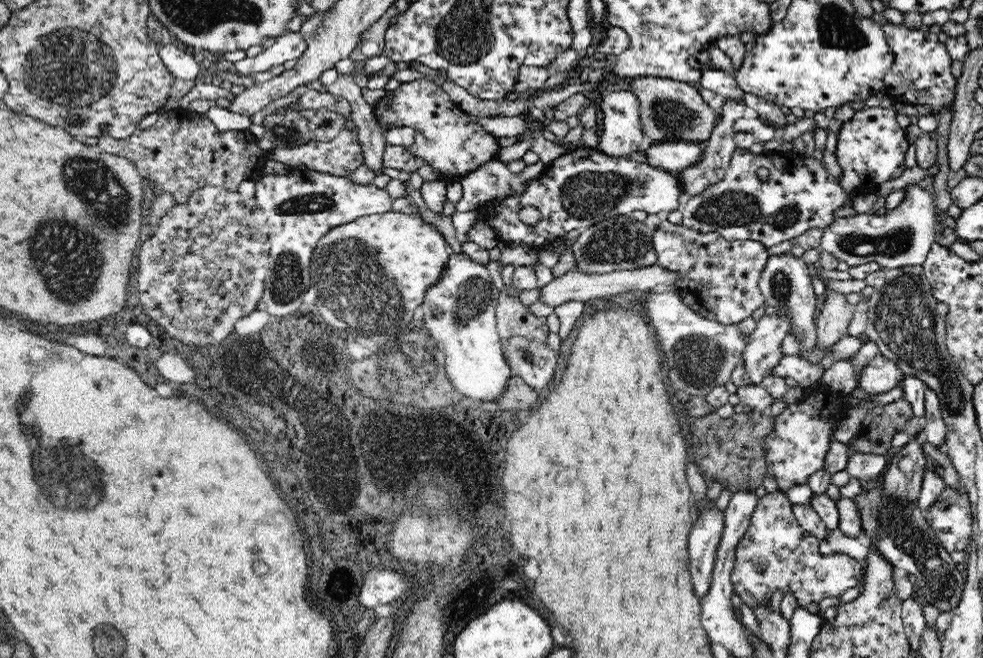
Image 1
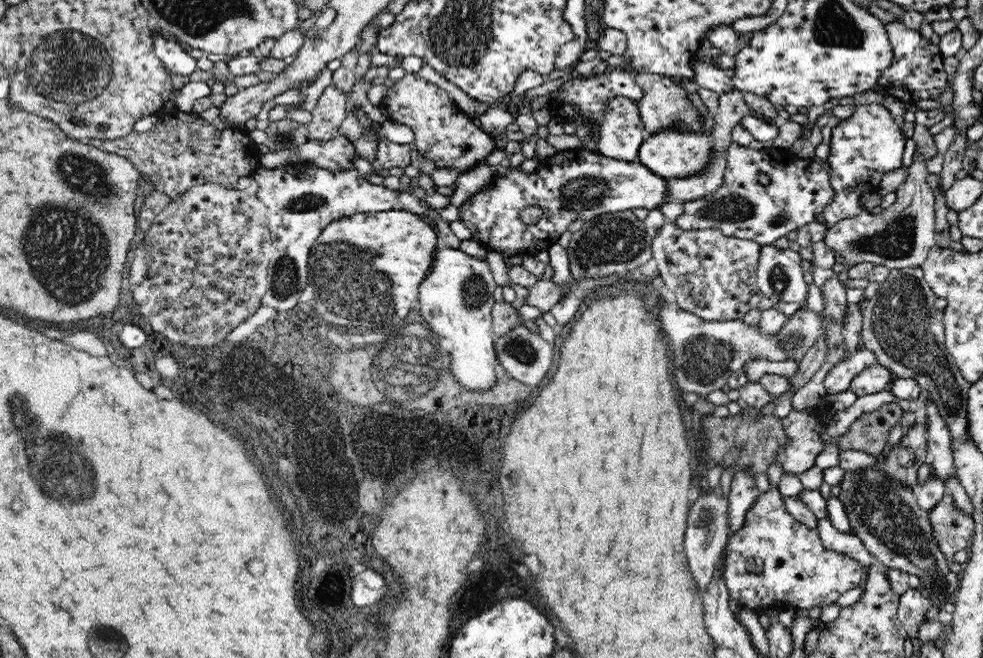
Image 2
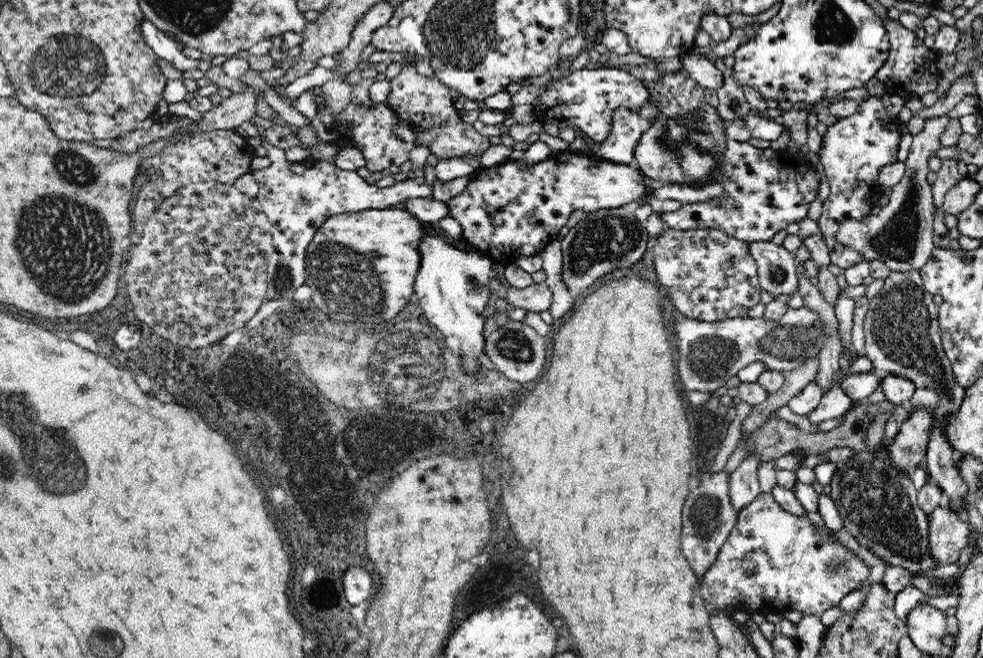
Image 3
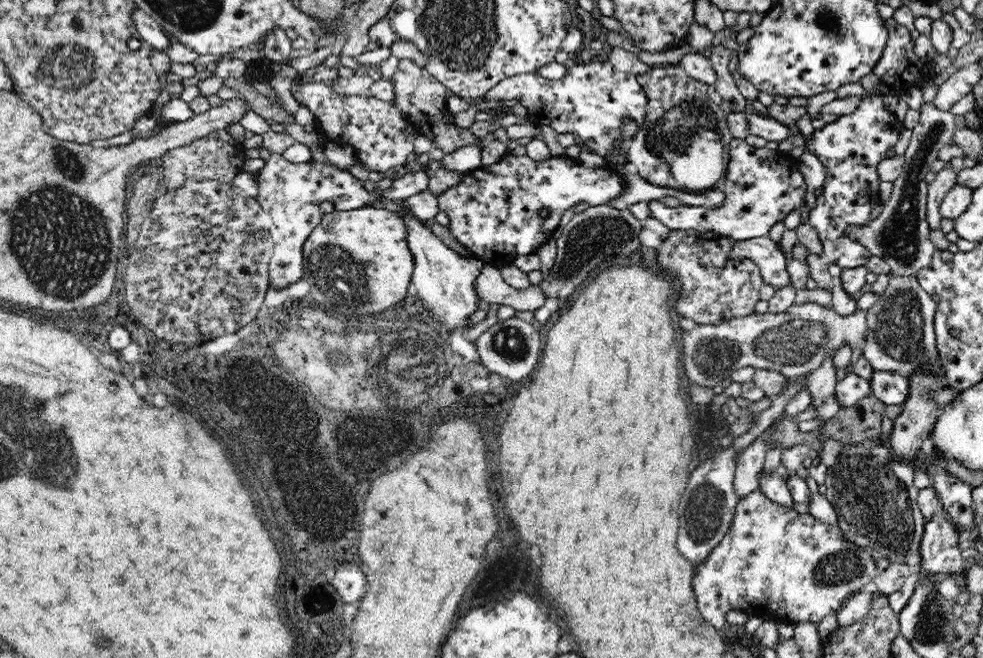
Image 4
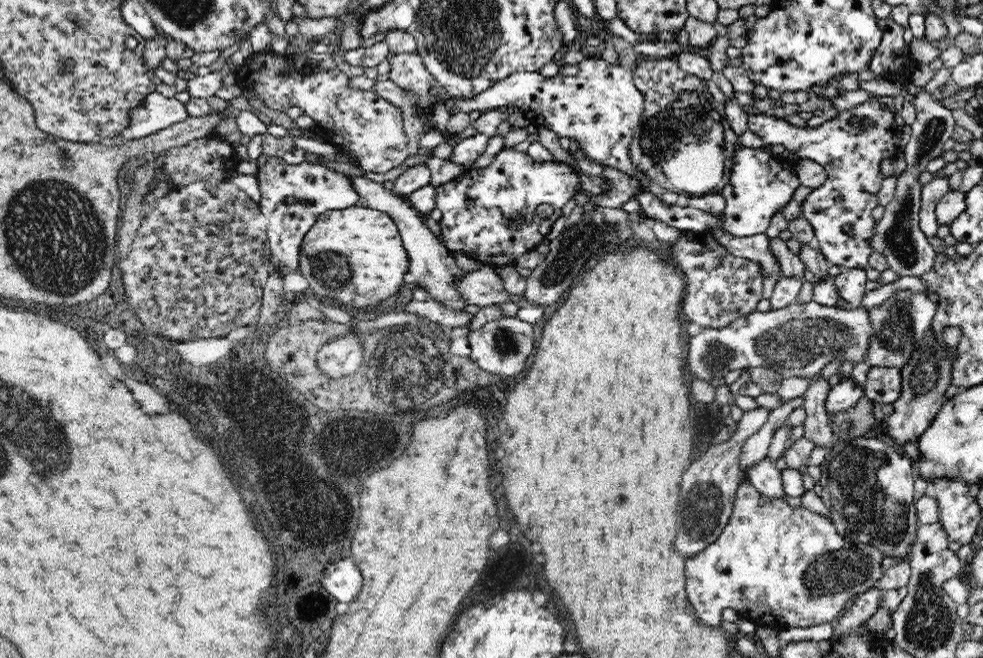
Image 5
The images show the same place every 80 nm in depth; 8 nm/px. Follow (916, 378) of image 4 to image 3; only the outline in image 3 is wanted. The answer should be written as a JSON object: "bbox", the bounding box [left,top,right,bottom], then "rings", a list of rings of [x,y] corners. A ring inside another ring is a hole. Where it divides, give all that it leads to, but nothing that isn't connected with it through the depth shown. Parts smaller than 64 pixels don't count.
{"bbox":[885,408,933,475],"rings":[[[911,408],[910,411],[910,416],[900,424],[900,430],[896,436],[885,445],[889,453],[890,465],[908,473],[908,475],[912,475],[914,470],[924,463],[933,424],[933,411],[928,408],[920,410]]]}

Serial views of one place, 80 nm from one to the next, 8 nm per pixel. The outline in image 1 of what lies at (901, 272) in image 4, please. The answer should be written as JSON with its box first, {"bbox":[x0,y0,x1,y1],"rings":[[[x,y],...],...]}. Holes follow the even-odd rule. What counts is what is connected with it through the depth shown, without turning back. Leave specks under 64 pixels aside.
{"bbox":[819,183,937,269],"rings":[[[918,183],[906,186],[902,191],[904,202],[888,210],[881,217],[851,213],[840,216],[823,228],[819,250],[833,254],[848,266],[877,262],[882,269],[899,269],[918,266],[926,260],[928,251],[935,242],[937,211],[933,194]]]}

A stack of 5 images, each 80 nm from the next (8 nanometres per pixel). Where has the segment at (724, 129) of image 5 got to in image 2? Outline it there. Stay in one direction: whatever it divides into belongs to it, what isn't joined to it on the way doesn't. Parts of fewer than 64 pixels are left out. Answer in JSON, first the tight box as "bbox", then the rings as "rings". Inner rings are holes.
{"bbox":[638,80,714,180],"rings":[[[675,80],[678,87],[682,87],[688,93],[690,103],[698,109],[699,116],[702,120],[702,132],[695,134],[695,132],[679,132],[678,130],[660,130],[656,134],[652,134],[650,138],[646,138],[638,151],[638,162],[643,163],[648,167],[648,170],[654,171],[655,174],[663,175],[664,178],[670,180],[676,176],[684,178],[684,176],[692,176],[700,170],[706,168],[706,164],[710,162],[712,156],[712,146],[714,146],[714,138],[712,132],[714,131],[714,117],[710,116],[708,108],[698,95],[699,86],[694,81]]]}

